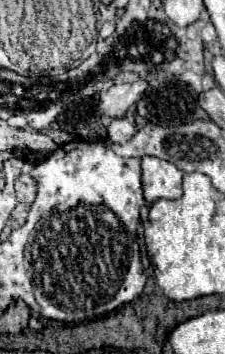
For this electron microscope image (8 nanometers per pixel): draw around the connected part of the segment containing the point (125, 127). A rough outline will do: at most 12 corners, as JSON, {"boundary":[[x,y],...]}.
{"boundary":[[125,118],[107,126],[107,138],[125,144],[137,126]]}

